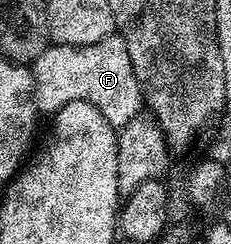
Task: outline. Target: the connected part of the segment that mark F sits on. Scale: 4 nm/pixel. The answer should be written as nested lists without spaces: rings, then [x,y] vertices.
[[[117,32],[105,36],[105,40],[97,40],[97,44],[92,46],[48,45],[47,50],[35,58],[31,74],[35,78],[35,103],[43,116],[53,116],[70,102],[88,102],[101,112],[101,116],[105,116],[105,120],[109,120],[111,126],[118,128],[129,124],[129,120],[136,118],[145,106],[143,88],[133,72],[125,40]]]

